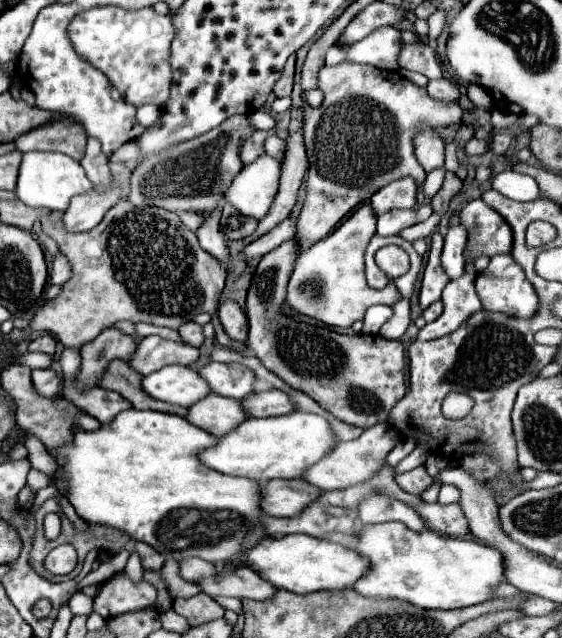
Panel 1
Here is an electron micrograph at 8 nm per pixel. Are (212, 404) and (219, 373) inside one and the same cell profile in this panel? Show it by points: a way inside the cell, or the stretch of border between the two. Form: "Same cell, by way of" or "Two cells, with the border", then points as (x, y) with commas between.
Two cells, with the border (211, 393), (216, 393), (228, 398), (234, 398), (234, 400), (241, 401)

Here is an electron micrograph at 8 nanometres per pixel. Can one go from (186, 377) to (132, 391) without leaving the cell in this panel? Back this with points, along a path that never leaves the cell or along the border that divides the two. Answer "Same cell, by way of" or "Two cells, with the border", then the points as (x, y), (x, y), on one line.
Two cells, with the border (143, 377), (141, 387), (148, 396), (151, 396), (154, 400), (183, 406), (188, 409)

